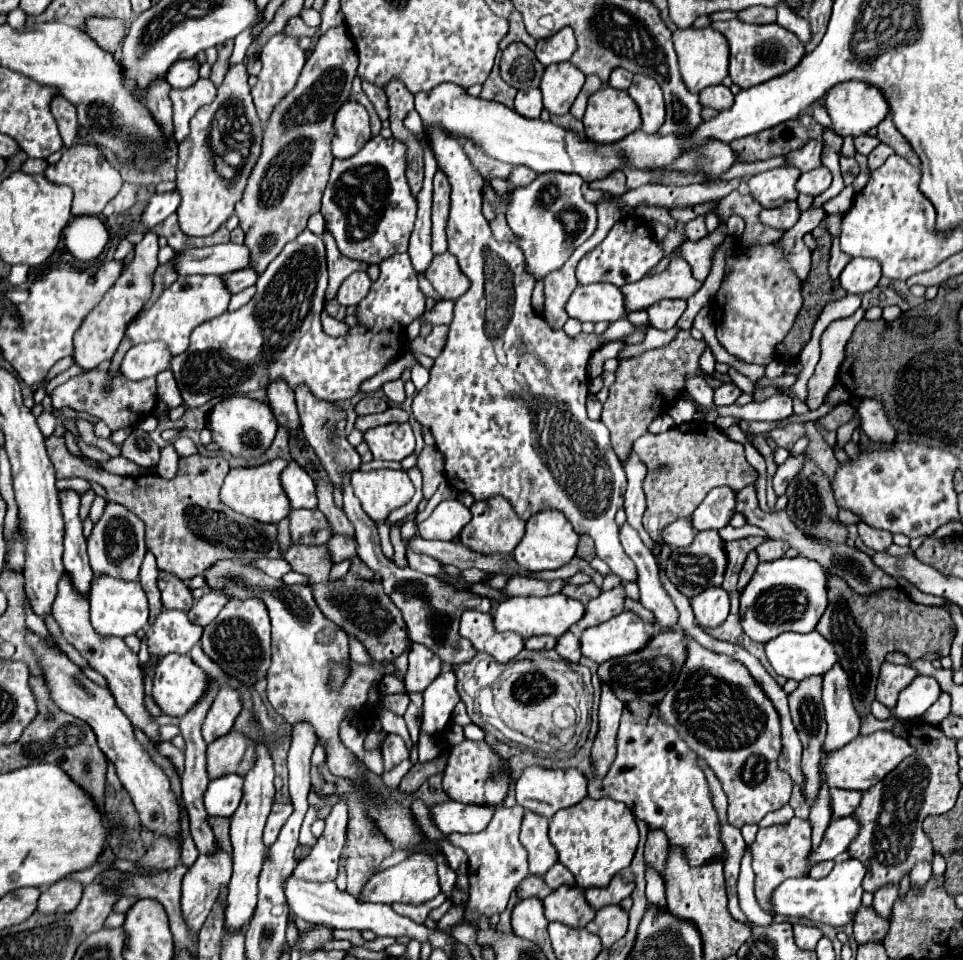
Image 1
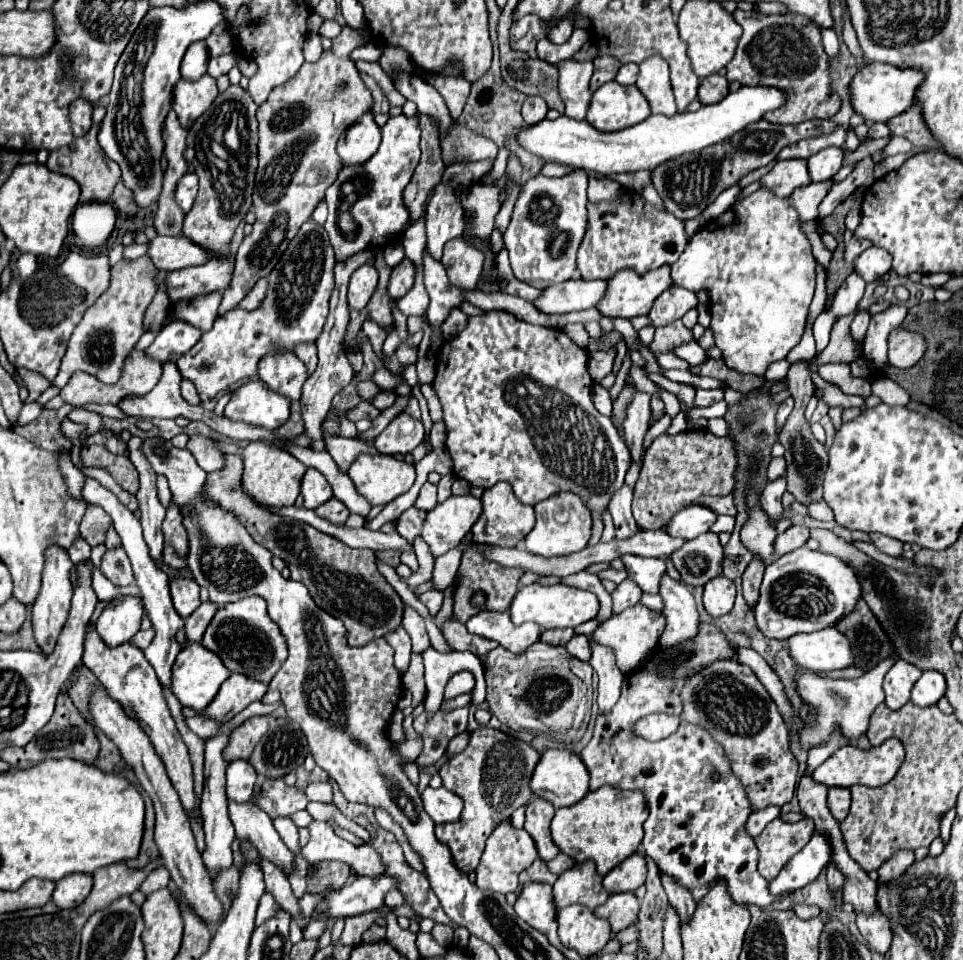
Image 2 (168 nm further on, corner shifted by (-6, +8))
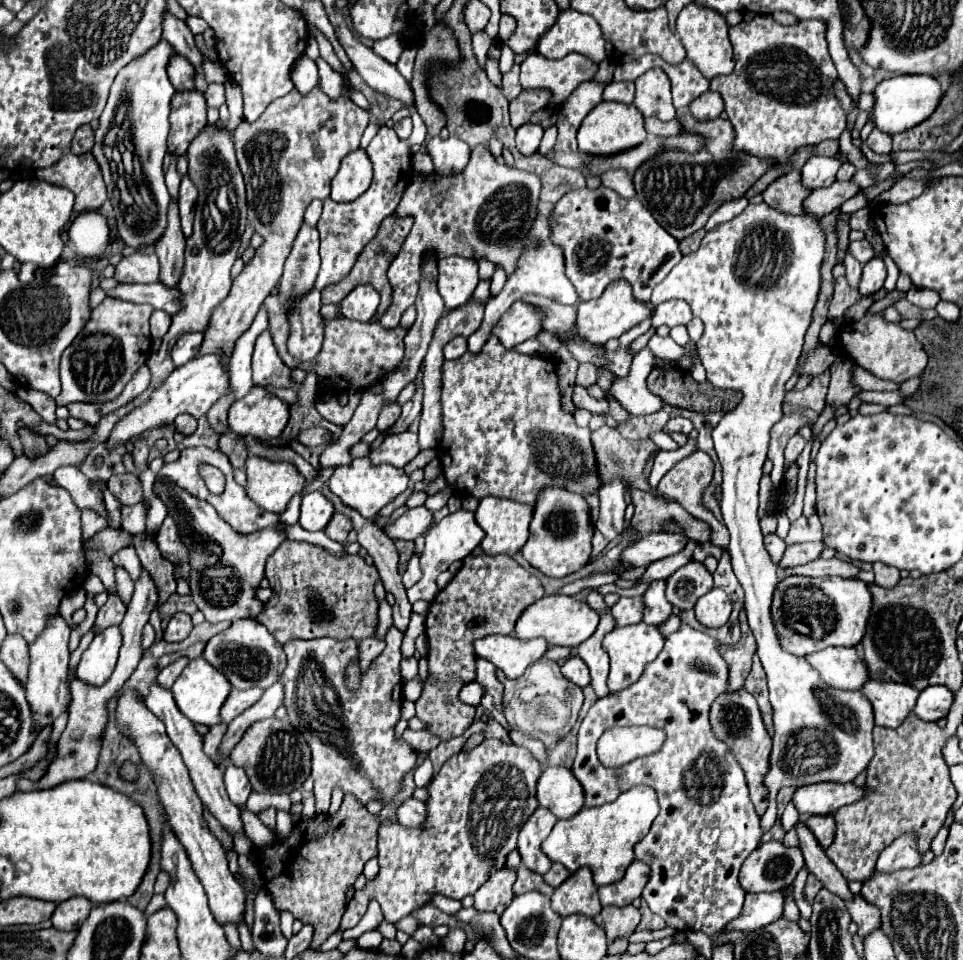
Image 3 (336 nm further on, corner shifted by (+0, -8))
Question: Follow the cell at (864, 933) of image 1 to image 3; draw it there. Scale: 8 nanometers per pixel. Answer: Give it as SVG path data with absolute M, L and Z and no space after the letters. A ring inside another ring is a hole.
M800 820L796 824L796 834L800 840L800 850L804 854L806 860L806 868L824 884L824 888L828 888L832 894L840 896L842 900L852 900L852 892L848 888L848 880L844 880L844 876L840 876L840 872L836 872L836 864L832 864L832 860L828 860L828 856L824 856L824 848L820 848L820 844L816 844L816 836L812 836L812 832L808 832L804 820Z

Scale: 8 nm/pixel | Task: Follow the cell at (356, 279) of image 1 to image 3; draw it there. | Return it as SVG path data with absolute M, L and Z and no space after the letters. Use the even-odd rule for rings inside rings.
M356 286L342 302L340 302L340 312L348 320L358 320L358 322L370 322L376 308L380 304L380 294L368 286Z

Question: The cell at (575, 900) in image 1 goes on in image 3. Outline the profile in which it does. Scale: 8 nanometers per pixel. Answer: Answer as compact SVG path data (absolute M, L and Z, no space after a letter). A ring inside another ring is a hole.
M580 868L578 872L570 874L560 888L552 894L552 910L560 914L562 918L570 914L582 914L588 918L594 918L600 914L602 906L598 900L598 888L592 882L592 872L588 868Z

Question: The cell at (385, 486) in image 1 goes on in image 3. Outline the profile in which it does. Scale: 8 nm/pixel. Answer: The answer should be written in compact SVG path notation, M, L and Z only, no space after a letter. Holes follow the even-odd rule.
M354 458L352 464L346 466L338 466L332 474L332 478L328 480L330 490L350 508L358 510L364 518L376 518L376 514L390 504L396 496L400 496L402 492L406 492L408 488L408 476L404 474L404 470L400 468L392 468L392 466L372 466L370 460L364 458Z

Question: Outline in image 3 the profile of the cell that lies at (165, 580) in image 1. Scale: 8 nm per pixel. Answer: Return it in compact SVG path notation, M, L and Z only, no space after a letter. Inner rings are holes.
M176 612L176 616L170 618L166 632L164 632L164 640L166 642L180 642L184 640L192 630L192 620L186 612Z

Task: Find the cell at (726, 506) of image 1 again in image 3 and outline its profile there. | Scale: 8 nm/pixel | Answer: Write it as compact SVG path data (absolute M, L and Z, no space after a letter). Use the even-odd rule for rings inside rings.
M662 532L662 534L648 534L642 536L636 544L628 546L622 552L622 564L626 566L648 566L660 558L678 554L684 550L688 538L676 532Z

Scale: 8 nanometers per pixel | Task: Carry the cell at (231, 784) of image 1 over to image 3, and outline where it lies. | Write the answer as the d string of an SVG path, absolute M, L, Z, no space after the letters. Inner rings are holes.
M228 764L224 770L224 784L226 784L226 792L228 792L228 798L232 800L232 804L236 804L236 806L246 804L248 794L252 792L252 786L242 768Z

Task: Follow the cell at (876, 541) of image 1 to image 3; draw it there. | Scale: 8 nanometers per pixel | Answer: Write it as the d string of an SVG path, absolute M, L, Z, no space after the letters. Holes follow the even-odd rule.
M880 562L874 564L874 574L876 574L874 582L878 586L884 586L884 588L890 588L890 586L894 586L900 580L900 570L898 568L892 568L892 566L880 564Z

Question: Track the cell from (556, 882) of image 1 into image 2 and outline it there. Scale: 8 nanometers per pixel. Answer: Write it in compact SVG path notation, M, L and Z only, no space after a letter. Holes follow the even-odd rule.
M558 854L554 860L550 860L548 862L548 868L550 868L550 872L552 874L562 874L564 870L568 870L570 866L574 866L574 860L570 858L570 856L566 856L566 854Z

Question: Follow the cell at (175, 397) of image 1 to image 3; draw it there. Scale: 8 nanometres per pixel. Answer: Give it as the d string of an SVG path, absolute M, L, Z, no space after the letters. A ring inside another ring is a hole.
M180 414L176 420L174 420L174 426L176 426L176 432L182 432L182 434L192 434L196 430L196 418L194 416L188 416L188 414Z

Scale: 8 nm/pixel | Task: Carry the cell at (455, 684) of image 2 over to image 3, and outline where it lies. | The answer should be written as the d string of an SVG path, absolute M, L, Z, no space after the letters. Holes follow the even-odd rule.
M472 682L472 684L464 684L464 688L460 690L460 702L470 704L470 706L478 706L480 698L482 698L482 686Z

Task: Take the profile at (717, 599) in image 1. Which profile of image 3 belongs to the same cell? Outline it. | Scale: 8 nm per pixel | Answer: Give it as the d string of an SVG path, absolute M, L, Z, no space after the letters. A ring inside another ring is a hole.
M712 588L708 594L704 594L696 606L696 620L706 626L706 628L720 628L724 626L724 622L728 622L732 604L730 598L724 590L720 588Z

